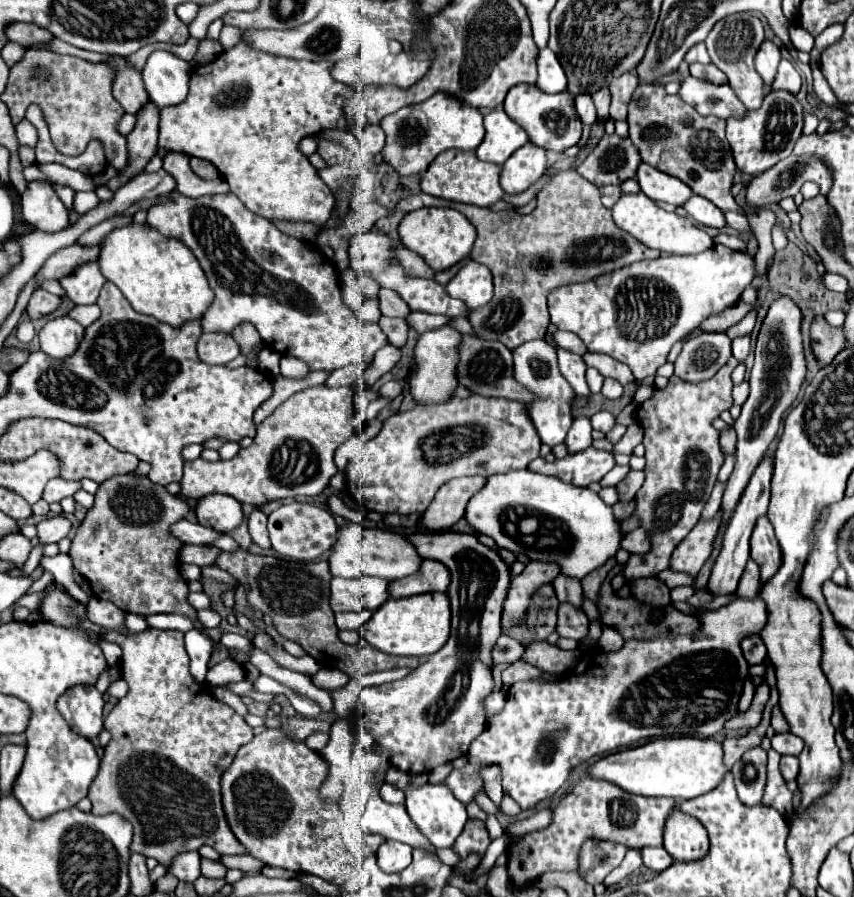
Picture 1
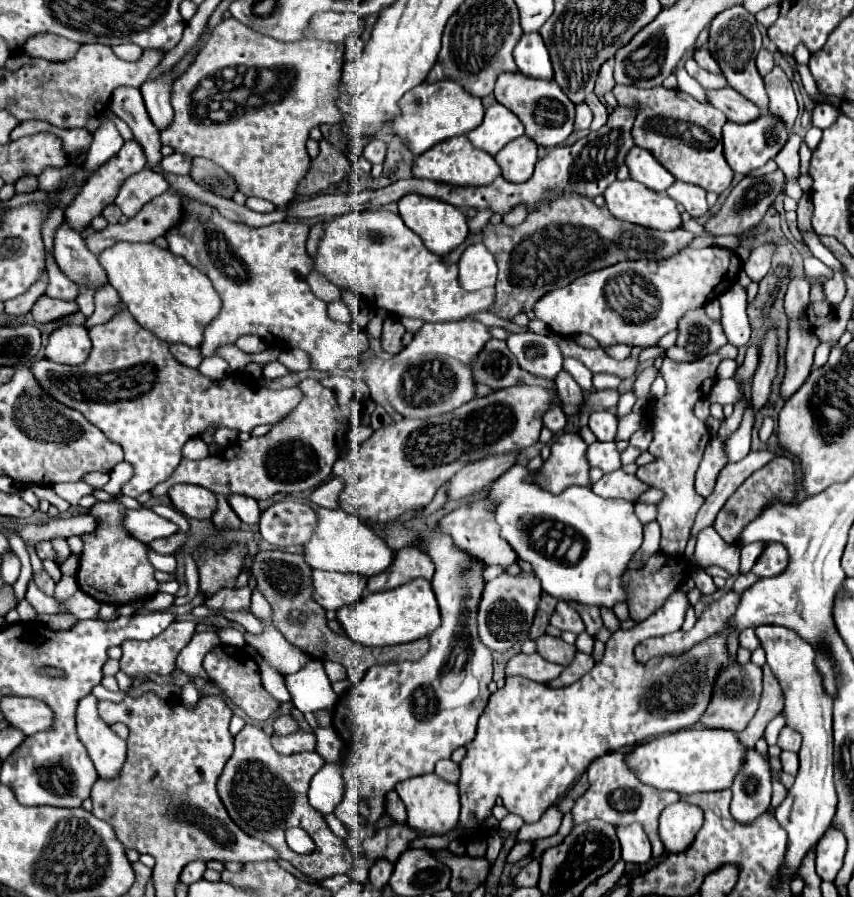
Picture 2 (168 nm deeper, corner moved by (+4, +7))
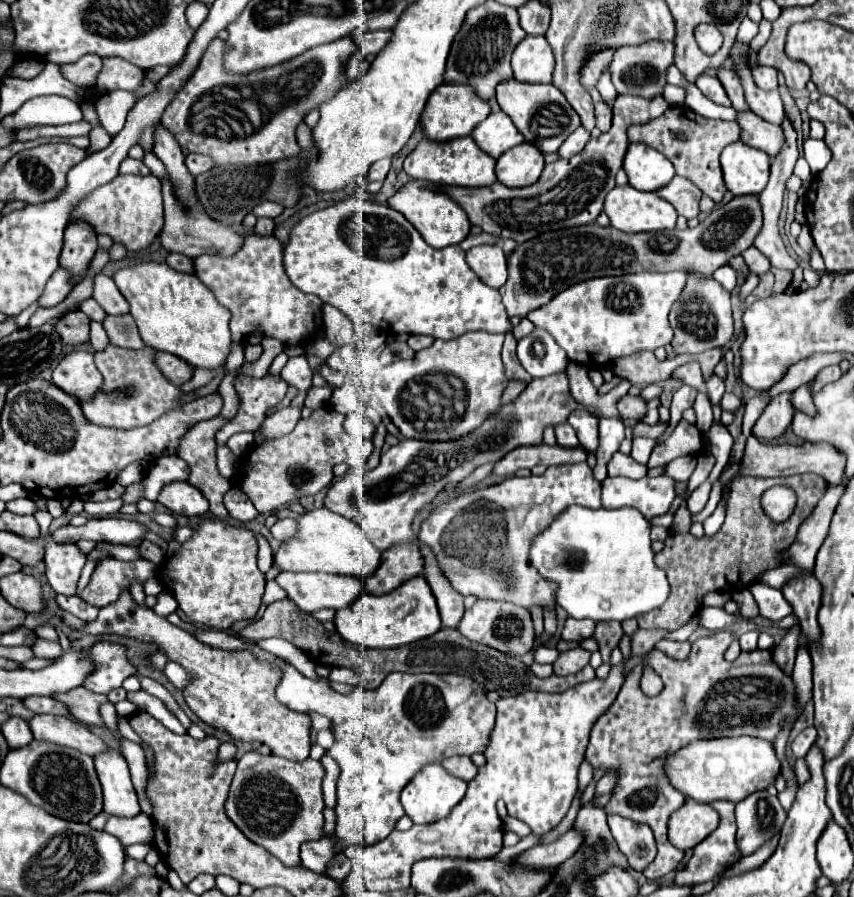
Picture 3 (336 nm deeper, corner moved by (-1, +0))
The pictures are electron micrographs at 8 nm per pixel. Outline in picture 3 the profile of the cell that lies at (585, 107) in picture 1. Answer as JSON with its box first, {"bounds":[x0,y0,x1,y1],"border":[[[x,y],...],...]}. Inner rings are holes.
{"bounds":[558,127,590,159],"border":[[[578,127],[578,129],[576,129],[572,135],[568,135],[568,139],[562,143],[562,147],[558,149],[558,157],[570,159],[570,157],[578,155],[578,153],[584,149],[584,145],[588,143],[588,139],[590,139],[590,133],[588,133],[586,129]]]}

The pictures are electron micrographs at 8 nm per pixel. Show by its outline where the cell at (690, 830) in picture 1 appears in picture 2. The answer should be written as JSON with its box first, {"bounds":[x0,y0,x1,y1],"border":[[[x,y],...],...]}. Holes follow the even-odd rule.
{"bounds":[659,800,703,854],"border":[[[683,800],[667,806],[659,816],[659,836],[667,854],[689,848],[703,824],[703,810]]]}

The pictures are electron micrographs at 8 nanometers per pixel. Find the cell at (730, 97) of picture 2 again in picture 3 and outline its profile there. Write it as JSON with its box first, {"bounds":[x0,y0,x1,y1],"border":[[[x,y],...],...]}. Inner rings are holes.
{"bounds":[738,111,782,163],"border":[[[752,111],[738,113],[738,125],[742,127],[742,141],[750,147],[758,147],[760,151],[766,151],[770,155],[770,163],[782,151],[782,127],[772,125]]]}

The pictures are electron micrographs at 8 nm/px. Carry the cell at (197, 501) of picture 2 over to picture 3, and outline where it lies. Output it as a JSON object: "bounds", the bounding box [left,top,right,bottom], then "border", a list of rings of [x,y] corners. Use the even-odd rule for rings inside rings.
{"bounds":[158,481,208,517],"border":[[[188,481],[170,483],[170,487],[164,487],[162,495],[158,495],[158,503],[168,507],[176,515],[188,515],[188,517],[200,517],[208,511],[204,495]]]}

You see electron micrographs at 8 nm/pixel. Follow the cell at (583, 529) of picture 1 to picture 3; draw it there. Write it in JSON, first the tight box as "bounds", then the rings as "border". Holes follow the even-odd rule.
{"bounds":[530,505,670,621],"border":[[[572,505],[534,539],[530,549],[530,561],[544,579],[558,583],[558,605],[566,609],[568,615],[574,619],[624,621],[658,609],[670,595],[668,577],[654,563],[654,551],[650,549],[650,523],[642,517],[640,511],[632,507],[592,511]]]}

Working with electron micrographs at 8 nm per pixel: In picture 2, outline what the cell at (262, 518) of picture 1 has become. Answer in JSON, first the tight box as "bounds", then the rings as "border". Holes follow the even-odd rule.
{"bounds":[229,496,259,526],"border":[[[231,496],[229,498],[229,504],[231,508],[235,510],[235,514],[241,518],[243,524],[247,526],[255,526],[259,522],[259,506],[257,506],[257,500],[249,498],[249,496]]]}

